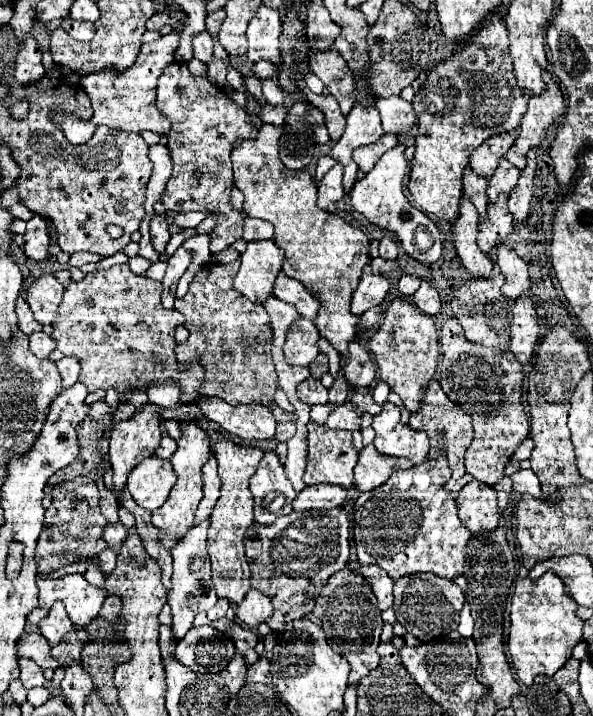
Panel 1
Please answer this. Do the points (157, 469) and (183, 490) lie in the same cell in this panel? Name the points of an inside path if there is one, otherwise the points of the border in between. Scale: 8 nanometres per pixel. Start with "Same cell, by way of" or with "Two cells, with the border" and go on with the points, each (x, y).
Two cells, with the border (151, 512), (159, 509), (166, 502), (172, 487), (176, 484), (177, 477), (173, 472), (170, 460)

